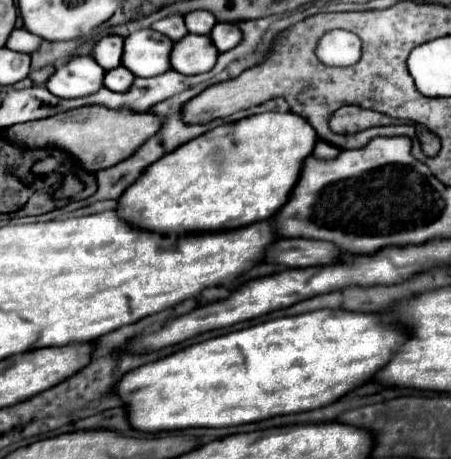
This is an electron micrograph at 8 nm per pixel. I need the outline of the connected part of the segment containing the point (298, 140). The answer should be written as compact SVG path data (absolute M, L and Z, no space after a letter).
M265 112L219 126L191 142L185 142L179 150L173 150L159 158L159 162L147 166L147 172L143 172L137 182L119 196L115 212L129 226L163 236L235 230L267 220L275 210L279 210L279 206L283 206L283 202L287 202L287 190L291 190L291 186L295 186L295 178L299 178L299 162L313 152L315 142L315 128L293 112Z

